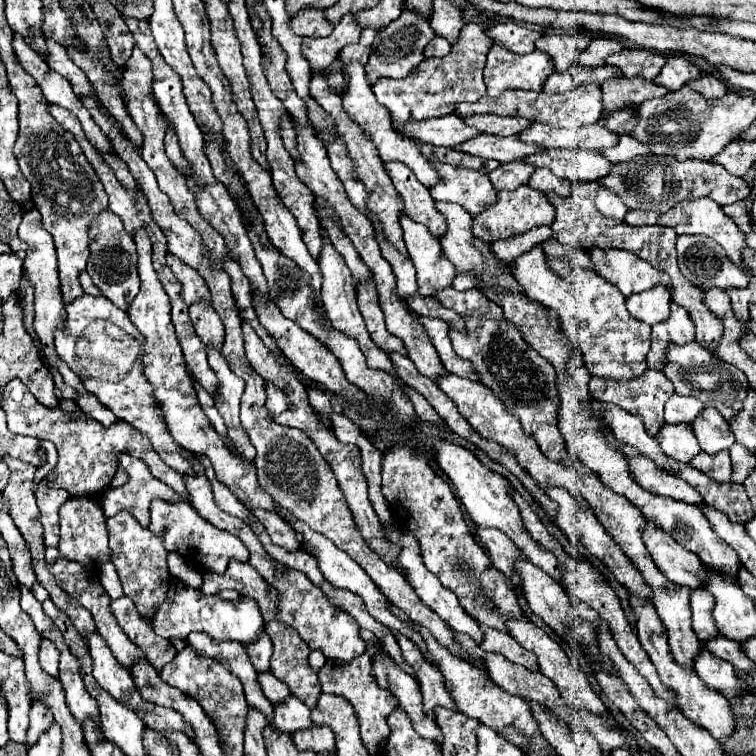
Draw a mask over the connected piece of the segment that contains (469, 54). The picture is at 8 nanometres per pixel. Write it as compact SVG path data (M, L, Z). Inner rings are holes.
M468 23L462 27L458 41L452 45L452 51L444 57L424 59L418 65L416 77L378 79L372 85L372 91L378 103L382 103L390 111L392 127L400 135L404 135L400 127L404 127L406 123L418 123L424 119L448 115L452 113L454 103L458 101L478 101L486 93L482 71L484 71L486 53L490 51L490 47L492 47L492 39L488 39L486 31L476 23Z

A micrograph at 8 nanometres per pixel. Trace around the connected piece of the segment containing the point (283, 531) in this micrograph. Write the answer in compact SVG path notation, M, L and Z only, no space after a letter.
M250 509L250 513L266 527L268 535L272 537L272 543L276 543L278 547L284 547L286 551L300 549L296 533L292 533L292 527L284 523L284 519L280 519L276 513L260 511L260 509Z

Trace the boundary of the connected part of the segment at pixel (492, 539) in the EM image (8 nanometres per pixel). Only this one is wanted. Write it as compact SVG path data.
M476 525L476 535L484 543L484 547L488 549L492 565L498 571L502 571L504 575L508 575L512 579L512 585L518 587L520 579L514 575L514 567L512 567L514 561L512 559L516 559L520 549L512 543L512 539L508 539L508 535L504 535L502 531L496 531L494 527L480 527L480 525Z

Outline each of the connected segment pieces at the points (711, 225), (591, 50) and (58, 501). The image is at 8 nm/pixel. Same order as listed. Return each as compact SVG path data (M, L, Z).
M684 199L684 203L678 203L676 207L672 207L672 211L664 213L664 215L656 215L656 213L648 213L648 221L652 225L670 225L676 229L678 235L706 235L710 239L714 239L716 243L720 243L726 249L726 255L732 263L736 263L746 275L748 269L744 269L742 259L740 259L740 251L746 247L744 241L744 233L738 229L738 225L722 211L722 207L718 203L712 203L712 199Z
M594 37L592 43L586 47L586 51L580 55L578 63L580 65L590 65L590 67L598 67L606 63L606 57L610 53L622 51L622 43L616 37Z
M44 477L38 483L36 489L36 497L38 497L38 507L42 513L42 527L44 527L44 541L50 547L58 545L58 509L60 505L66 503L66 499L70 497L68 491L64 489L56 489L50 485L52 479Z

